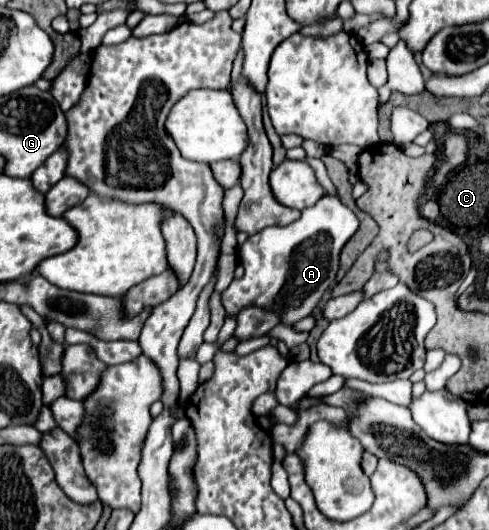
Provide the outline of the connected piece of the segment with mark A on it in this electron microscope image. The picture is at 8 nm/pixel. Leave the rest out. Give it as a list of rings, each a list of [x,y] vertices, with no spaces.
[[[325,194],[315,206],[305,208],[299,220],[283,228],[265,228],[249,236],[237,250],[245,274],[233,280],[221,294],[227,316],[239,316],[247,304],[279,312],[279,320],[283,320],[285,326],[293,326],[309,316],[319,306],[323,294],[335,284],[335,276],[341,268],[341,250],[357,228],[357,216],[343,206],[339,198],[329,198]]]

